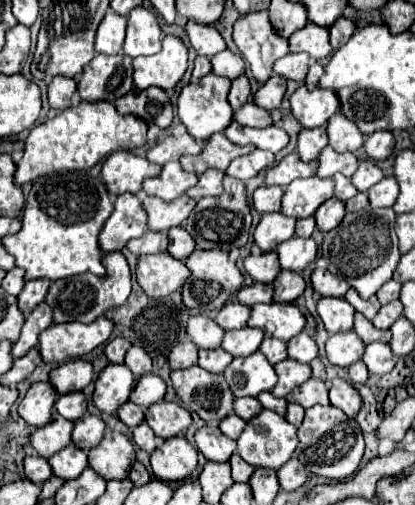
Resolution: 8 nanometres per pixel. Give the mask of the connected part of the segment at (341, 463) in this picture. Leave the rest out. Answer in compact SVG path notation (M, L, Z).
M316 404L306 410L304 422L298 428L298 448L296 448L296 458L306 466L306 470L332 480L344 480L356 472L362 454L364 454L362 430L340 408Z

